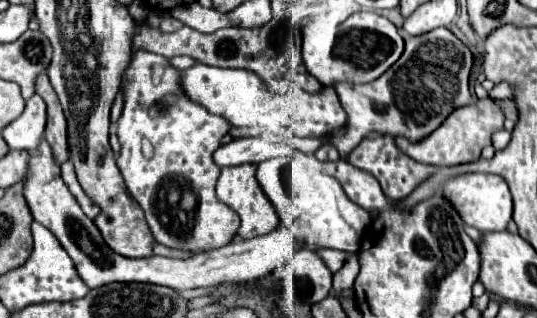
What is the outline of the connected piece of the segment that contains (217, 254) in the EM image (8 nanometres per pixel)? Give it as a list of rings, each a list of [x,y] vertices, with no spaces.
[[[48,142],[40,144],[40,148],[30,158],[24,196],[32,210],[34,220],[46,226],[60,240],[64,250],[74,260],[82,280],[90,288],[100,288],[110,282],[148,282],[148,284],[160,284],[160,286],[168,286],[176,290],[208,288],[208,286],[218,286],[218,284],[242,284],[242,282],[252,282],[252,280],[268,276],[272,270],[280,268],[280,264],[284,262],[282,258],[290,256],[298,248],[294,242],[292,250],[290,248],[288,252],[282,250],[280,234],[286,234],[286,228],[280,226],[264,236],[230,242],[218,250],[202,252],[188,260],[176,260],[176,258],[164,258],[164,256],[148,256],[148,258],[120,256],[104,242],[100,230],[92,226],[92,220],[82,212],[82,208],[78,206],[74,196],[66,188],[60,176],[60,168],[52,160],[52,150]]]

